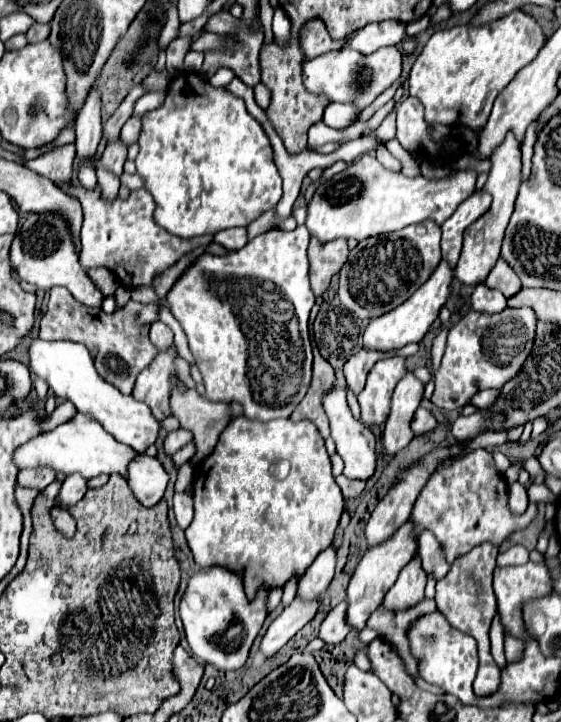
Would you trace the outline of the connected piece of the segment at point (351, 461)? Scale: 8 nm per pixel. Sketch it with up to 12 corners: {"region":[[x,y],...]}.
{"region":[[347,391],[323,393],[343,475],[369,479],[375,435],[351,415]]}

